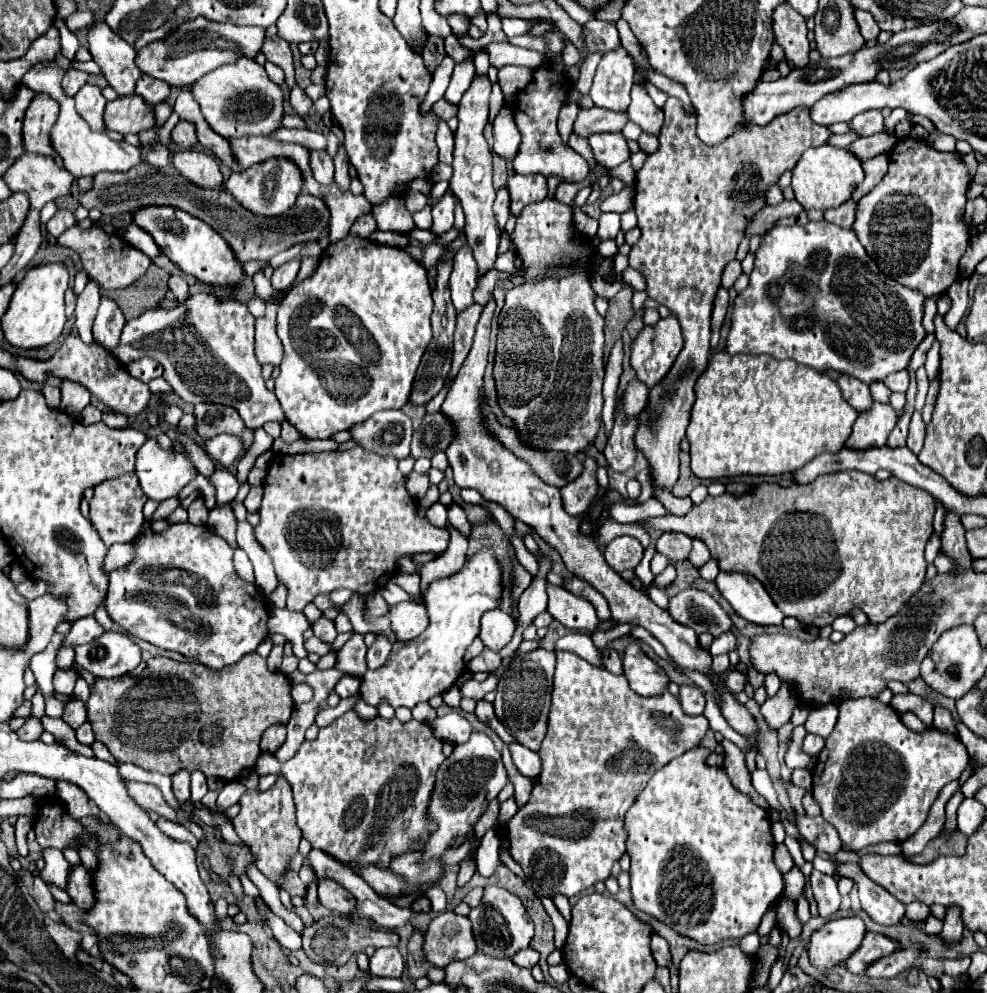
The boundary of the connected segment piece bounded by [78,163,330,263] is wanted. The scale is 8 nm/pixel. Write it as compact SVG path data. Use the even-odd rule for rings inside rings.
M134 165L132 169L124 171L124 173L98 173L94 177L94 187L92 191L84 193L84 195L78 195L78 201L80 205L84 205L86 209L100 209L102 215L120 215L120 213L132 213L136 211L138 207L144 207L144 205L172 205L172 207L178 207L178 209L184 209L188 211L190 215L202 219L204 223L208 223L216 233L222 235L222 239L228 243L228 247L232 249L236 261L244 263L244 261L266 261L268 257L280 253L280 251L286 251L290 249L292 245L296 243L306 243L310 239L324 239L328 237L328 231L330 231L330 211L328 207L324 205L324 201L320 201L318 197L312 197L310 193L300 193L298 195L298 201L294 203L292 209L288 209L288 213L280 215L280 217L256 217L248 211L244 211L240 207L240 203L236 203L236 199L226 191L226 189L202 189L198 185L194 185L192 181L184 179L172 165L166 165L166 167L152 167L152 165Z

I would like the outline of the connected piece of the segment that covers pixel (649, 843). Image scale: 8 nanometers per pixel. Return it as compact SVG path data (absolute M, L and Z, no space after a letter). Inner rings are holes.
M698 747L692 749L690 753L684 753L680 757L676 757L674 761L670 761L668 765L664 765L646 785L646 789L640 793L640 797L636 799L636 803L632 805L632 809L626 815L626 829L628 829L628 841L626 841L626 853L632 859L632 867L630 867L630 889L632 889L632 899L634 905L644 911L646 915L666 923L668 927L672 927L676 933L690 937L702 945L714 945L722 939L742 939L748 933L754 933L764 917L764 913L782 897L784 891L784 877L782 873L776 869L774 861L772 861L772 853L774 853L774 839L770 833L770 817L768 811L764 811L762 807L754 805L744 793L740 793L728 779L726 771L722 767L706 767L706 757L708 757L708 749Z

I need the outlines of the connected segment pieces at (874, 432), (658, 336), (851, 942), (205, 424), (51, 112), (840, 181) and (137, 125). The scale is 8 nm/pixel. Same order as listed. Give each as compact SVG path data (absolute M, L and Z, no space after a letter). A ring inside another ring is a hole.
M874 403L868 413L862 413L846 441L848 449L872 449L886 445L890 431L896 427L896 411L892 405Z
M674 315L660 319L652 327L646 325L632 343L630 353L630 365L636 371L636 379L648 389L658 385L682 351L682 343L682 329Z
M860 917L834 919L824 923L818 931L808 939L808 955L810 963L818 969L836 967L848 957L848 953L856 951L856 945L864 939L866 927Z
M198 403L194 405L194 419L196 419L196 433L206 441L220 433L240 435L246 425L240 419L238 411L228 405L214 405L214 403Z
M36 93L24 115L24 149L38 155L54 155L48 145L48 129L56 123L58 103L50 101L46 93Z
M830 145L808 149L792 169L792 189L794 189L796 201L806 211L808 209L826 211L832 207L840 207L844 201L850 199L852 191L856 189L856 185L862 183L862 179L864 179L864 171L860 161L852 157L848 149L838 149Z
M126 95L106 103L104 125L110 131L140 133L154 127L154 109L140 95Z

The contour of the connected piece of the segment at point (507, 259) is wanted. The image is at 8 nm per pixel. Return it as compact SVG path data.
M508 251L508 253L504 253L504 255L500 255L500 257L496 259L496 263L494 263L494 268L498 271L509 272L516 276L523 276L526 271L525 267L515 267L514 261L515 253L510 253L510 251Z

